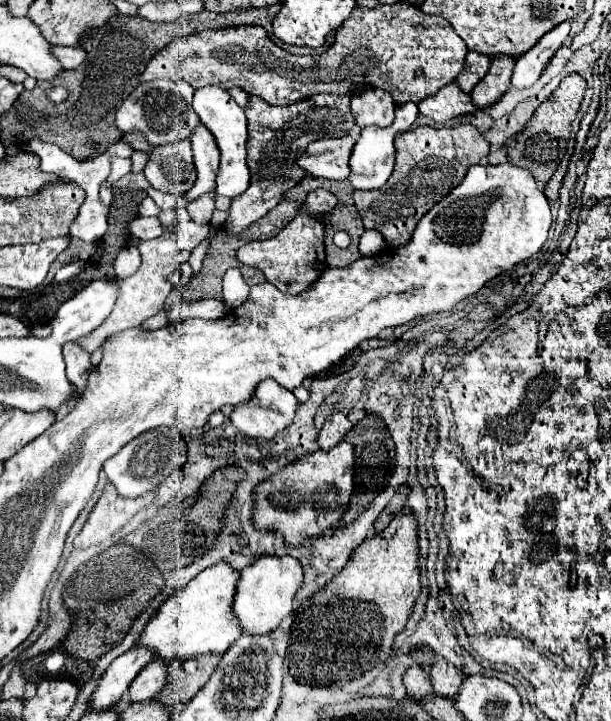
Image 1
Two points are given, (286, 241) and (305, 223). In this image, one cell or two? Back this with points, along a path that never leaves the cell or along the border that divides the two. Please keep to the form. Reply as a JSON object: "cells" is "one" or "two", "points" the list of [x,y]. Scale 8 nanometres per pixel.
{"cells":"one","points":[[301,218]]}

